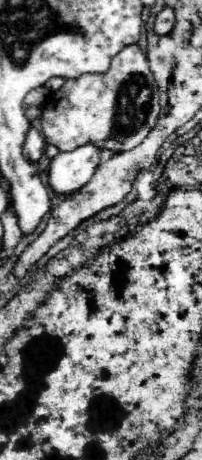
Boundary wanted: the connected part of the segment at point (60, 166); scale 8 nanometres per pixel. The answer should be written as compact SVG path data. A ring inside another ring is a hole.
M92 142L78 146L70 152L60 152L50 162L50 184L56 194L78 192L96 172L102 150Z

